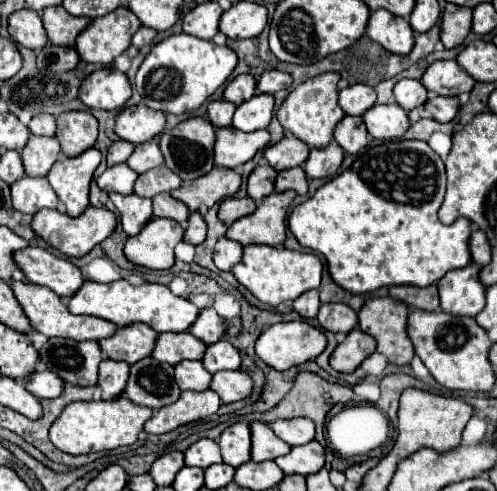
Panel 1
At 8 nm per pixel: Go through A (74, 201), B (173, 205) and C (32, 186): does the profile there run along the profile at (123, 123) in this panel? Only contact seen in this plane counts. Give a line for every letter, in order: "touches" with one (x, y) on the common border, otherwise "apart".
A: apart
B: apart
C: apart

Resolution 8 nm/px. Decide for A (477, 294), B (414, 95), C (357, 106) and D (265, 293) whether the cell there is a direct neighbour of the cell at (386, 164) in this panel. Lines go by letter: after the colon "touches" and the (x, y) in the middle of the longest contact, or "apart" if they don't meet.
A: touches (451, 270)
B: apart
C: apart
D: touches (317, 254)

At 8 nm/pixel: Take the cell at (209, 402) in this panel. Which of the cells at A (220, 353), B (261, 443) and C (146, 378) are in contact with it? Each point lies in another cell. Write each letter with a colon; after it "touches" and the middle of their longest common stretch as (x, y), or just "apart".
A: apart
B: apart
C: touches (169, 404)

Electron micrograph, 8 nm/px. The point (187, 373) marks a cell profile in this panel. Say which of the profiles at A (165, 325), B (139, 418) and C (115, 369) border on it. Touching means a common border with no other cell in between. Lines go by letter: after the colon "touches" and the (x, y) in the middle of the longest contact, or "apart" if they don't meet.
A: apart
B: apart
C: apart

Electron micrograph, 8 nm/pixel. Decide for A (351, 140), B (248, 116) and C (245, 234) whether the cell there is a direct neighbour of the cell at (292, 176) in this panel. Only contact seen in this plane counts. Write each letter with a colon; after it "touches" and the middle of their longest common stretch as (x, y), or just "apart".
A: apart
B: apart
C: touches (287, 190)

